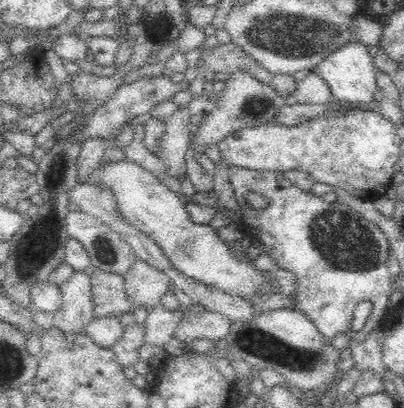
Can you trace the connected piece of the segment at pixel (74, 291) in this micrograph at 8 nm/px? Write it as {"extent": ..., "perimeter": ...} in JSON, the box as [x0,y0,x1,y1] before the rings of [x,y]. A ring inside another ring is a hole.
{"extent":[53,272,95,335],"perimeter":[[[74,272],[60,286],[60,310],[53,314],[54,327],[64,335],[83,333],[85,327],[95,320],[90,277],[82,272]]]}

